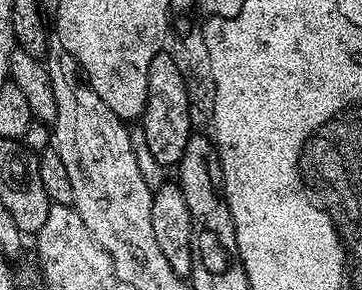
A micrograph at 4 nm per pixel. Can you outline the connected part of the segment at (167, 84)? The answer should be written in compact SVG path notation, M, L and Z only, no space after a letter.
M162 51L150 59L150 75L146 91L146 107L142 118L142 126L146 135L147 146L158 163L165 167L179 166L182 151L186 151L186 143L192 138L192 105L188 102L188 85L180 74L180 65Z

